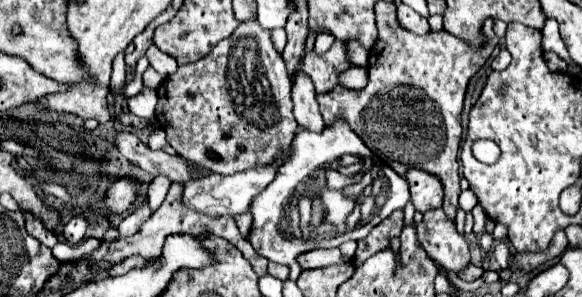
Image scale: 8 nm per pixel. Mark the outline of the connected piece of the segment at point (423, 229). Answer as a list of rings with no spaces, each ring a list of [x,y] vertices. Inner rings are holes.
[[[440,208],[428,210],[424,214],[424,222],[416,228],[420,246],[444,270],[460,274],[470,264],[470,250],[464,236],[456,232],[456,224],[448,220]]]

